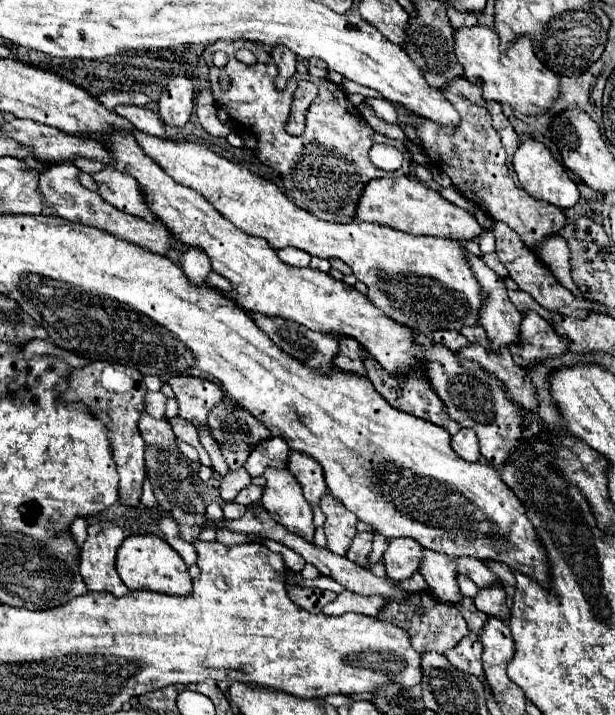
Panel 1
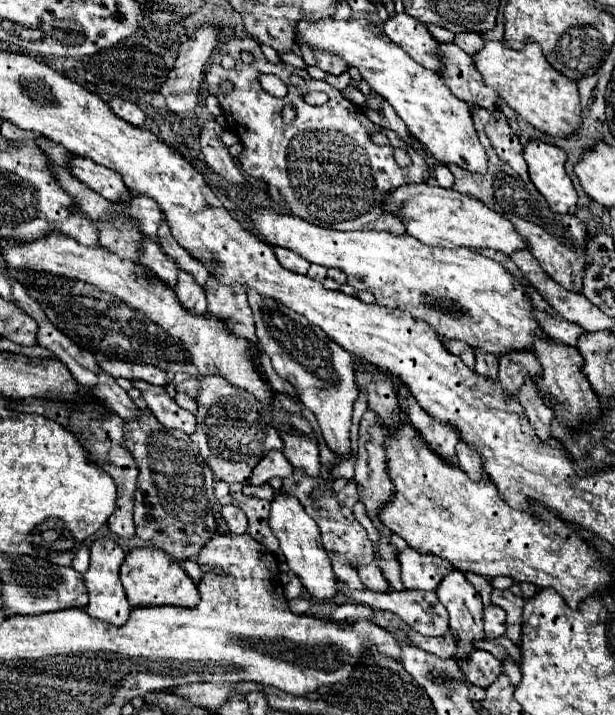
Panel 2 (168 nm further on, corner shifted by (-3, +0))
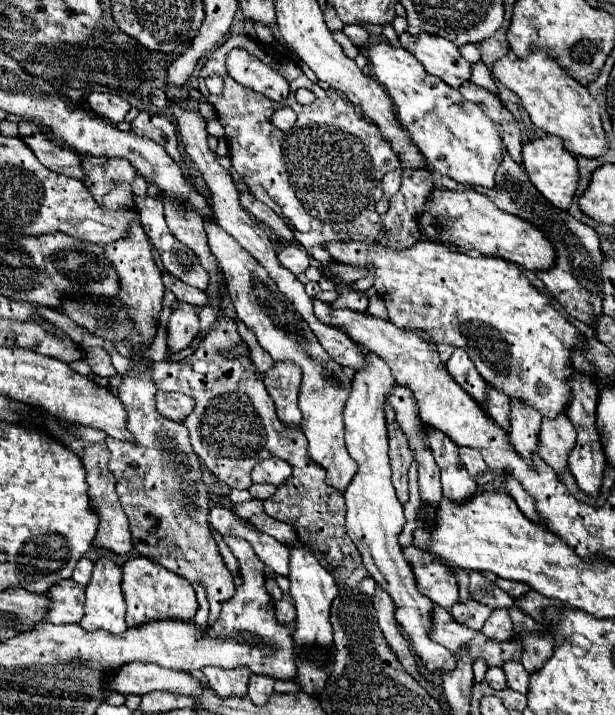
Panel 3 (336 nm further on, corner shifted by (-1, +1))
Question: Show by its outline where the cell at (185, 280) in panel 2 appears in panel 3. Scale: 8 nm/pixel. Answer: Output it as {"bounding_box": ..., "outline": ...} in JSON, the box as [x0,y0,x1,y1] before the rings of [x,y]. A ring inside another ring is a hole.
{"bounding_box":[167,302,199,352],"outline":[[[179,302],[175,308],[173,308],[173,314],[169,318],[169,336],[167,336],[167,346],[169,346],[169,352],[179,352],[179,350],[185,350],[191,340],[197,336],[199,332],[199,310],[197,306],[191,306],[191,304],[185,304],[185,302]]]}

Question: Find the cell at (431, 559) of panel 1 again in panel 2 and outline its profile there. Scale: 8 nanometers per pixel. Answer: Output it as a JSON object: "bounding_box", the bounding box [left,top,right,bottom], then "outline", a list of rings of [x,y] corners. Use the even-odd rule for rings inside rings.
{"bounding_box":[437,569,483,661],"outline":[[[455,569],[439,583],[437,597],[449,611],[451,631],[457,641],[457,649],[451,659],[463,661],[475,651],[473,643],[483,637],[481,597],[465,575]]]}

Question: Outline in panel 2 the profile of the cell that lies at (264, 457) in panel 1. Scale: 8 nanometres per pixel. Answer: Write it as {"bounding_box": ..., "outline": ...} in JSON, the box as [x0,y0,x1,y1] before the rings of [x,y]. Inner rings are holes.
{"bounding_box":[251,451,293,485],"outline":[[[271,451],[267,457],[263,457],[259,461],[259,465],[253,469],[251,475],[251,483],[253,485],[263,485],[267,481],[271,481],[273,477],[285,479],[293,473],[293,465],[285,459],[285,455],[281,451]]]}

